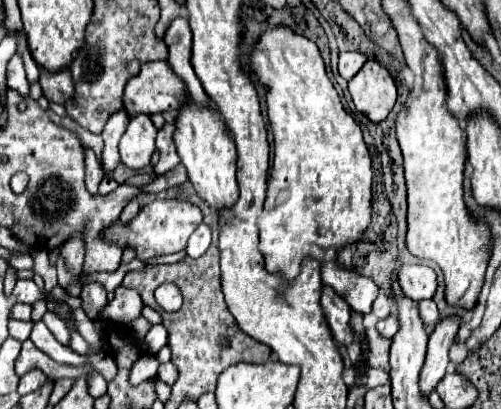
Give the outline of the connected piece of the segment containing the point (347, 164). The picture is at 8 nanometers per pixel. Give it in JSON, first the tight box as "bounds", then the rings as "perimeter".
{"bounds":[250,28,372,282],"perimeter":[[[272,28],[266,34],[262,34],[262,38],[258,40],[258,44],[252,50],[252,60],[250,60],[250,68],[258,74],[260,82],[270,90],[266,94],[266,102],[268,102],[268,118],[272,124],[272,134],[274,134],[274,162],[272,162],[272,170],[270,170],[270,180],[268,180],[268,190],[266,190],[266,200],[264,200],[264,212],[258,218],[258,230],[260,230],[260,244],[258,250],[264,256],[264,266],[270,274],[280,274],[286,282],[292,282],[298,274],[300,274],[300,264],[304,258],[310,258],[310,248],[312,246],[320,246],[324,252],[326,250],[336,250],[340,252],[346,246],[352,246],[356,242],[360,242],[364,238],[366,228],[370,226],[372,220],[372,160],[368,154],[368,148],[362,140],[362,130],[360,126],[354,122],[354,118],[344,112],[342,104],[340,104],[340,96],[334,90],[332,82],[328,80],[322,56],[316,48],[314,42],[310,42],[308,38],[294,34],[290,28]]]}

